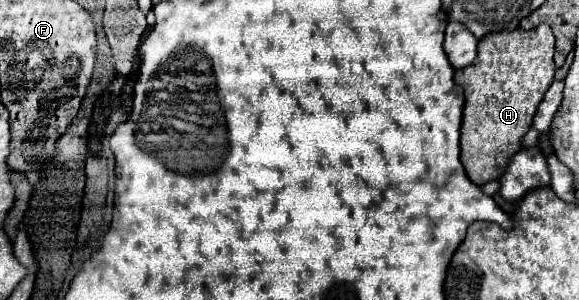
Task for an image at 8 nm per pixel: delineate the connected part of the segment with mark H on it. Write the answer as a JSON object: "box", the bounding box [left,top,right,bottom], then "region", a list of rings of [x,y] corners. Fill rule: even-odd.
{"box":[455,23,555,185],"region":[[[547,23],[531,31],[515,29],[509,33],[491,33],[479,41],[477,59],[459,71],[455,71],[455,83],[465,91],[465,111],[463,111],[463,127],[461,127],[461,163],[475,185],[485,185],[493,179],[499,179],[511,157],[521,151],[521,139],[533,125],[533,115],[537,113],[539,103],[543,101],[543,93],[551,87],[555,77],[555,37]]]}

